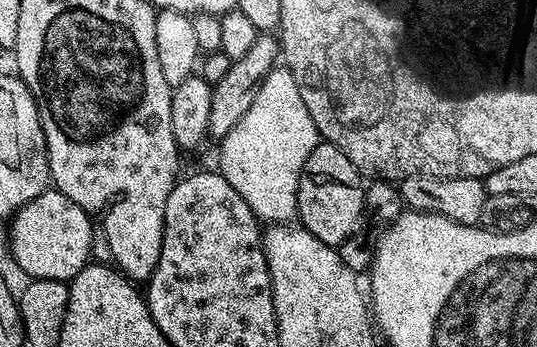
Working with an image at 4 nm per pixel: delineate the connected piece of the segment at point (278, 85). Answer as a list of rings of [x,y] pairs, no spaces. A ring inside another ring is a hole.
[[[275,68],[261,81],[251,108],[239,120],[235,136],[220,139],[221,166],[219,173],[225,177],[227,184],[247,200],[253,213],[265,224],[289,224],[297,218],[297,189],[299,176],[307,156],[316,148],[319,135],[315,128],[315,120],[311,120],[311,112],[307,112],[307,104],[303,104],[303,96],[299,96],[299,84],[295,84],[295,76],[291,76],[288,68]]]

